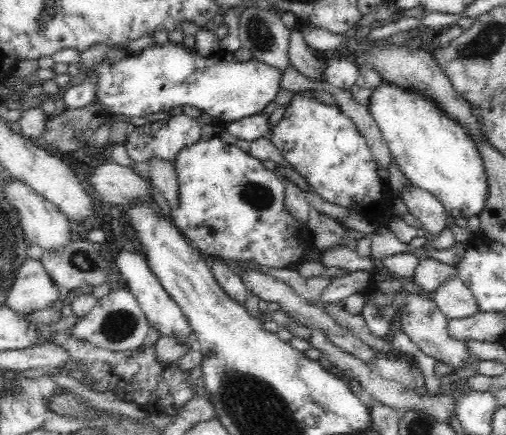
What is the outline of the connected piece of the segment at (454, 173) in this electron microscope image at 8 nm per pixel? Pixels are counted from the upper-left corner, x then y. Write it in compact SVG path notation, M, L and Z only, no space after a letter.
M389 82L374 88L368 104L393 160L413 187L437 198L447 216L479 216L488 195L488 181L480 152L461 124L445 115L427 96Z

